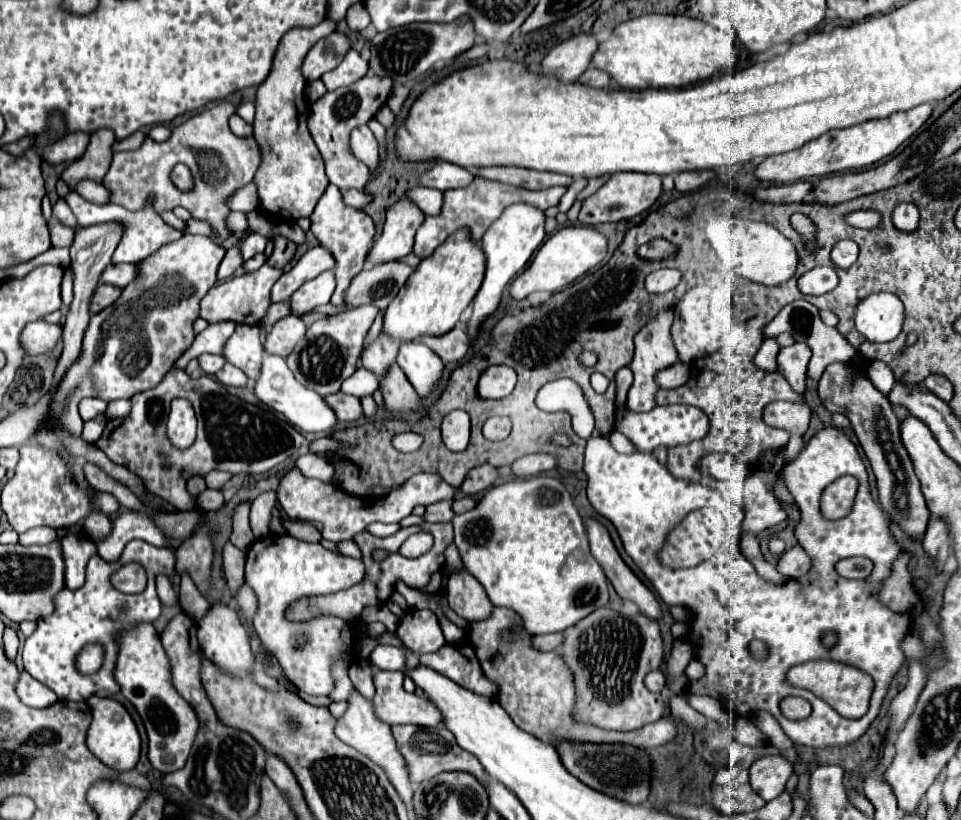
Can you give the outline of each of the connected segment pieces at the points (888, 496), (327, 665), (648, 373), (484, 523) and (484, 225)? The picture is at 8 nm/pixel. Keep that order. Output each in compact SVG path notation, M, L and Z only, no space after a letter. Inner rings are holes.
M830 364L818 382L818 396L822 402L828 402L830 412L842 412L852 422L858 442L866 452L870 466L876 474L878 484L878 502L892 522L902 528L912 540L920 540L928 528L930 512L920 492L918 478L914 474L910 456L900 440L900 422L892 412L890 400L880 394L866 376L854 374L848 364Z
M268 534L250 546L246 554L246 584L258 598L258 610L254 614L256 632L298 690L314 696L328 696L334 690L332 666L336 656L344 658L350 666L358 636L354 636L352 624L338 616L316 616L310 622L290 622L286 618L288 606L304 596L326 596L348 590L364 578L366 568L362 560L336 556L322 544L308 544L294 536ZM260 626L262 630L258 630Z
M666 310L666 312L658 312L656 318L652 322L648 322L638 334L636 334L636 352L634 358L630 362L630 370L634 372L634 384L628 390L628 400L626 400L626 408L630 412L650 412L656 406L656 394L660 390L658 382L656 382L656 374L664 368L674 366L676 362L680 362L678 358L678 350L672 342L672 320L674 320L674 312Z
M550 476L512 480L486 492L474 510L456 514L454 544L460 550L462 564L486 588L494 606L506 606L524 616L524 626L532 634L562 632L598 608L608 604L608 580L600 564L590 554L584 520L572 502L566 486Z
M474 178L468 186L464 188L456 188L456 190L446 190L444 192L444 206L442 212L438 216L424 216L422 226L416 232L416 242L414 242L414 254L420 258L430 256L440 244L446 242L448 236L452 236L454 232L466 228L470 230L470 238L474 242L480 242L484 232L488 230L488 226L500 218L500 214L504 212L504 208L508 204L514 202L526 202L530 206L536 206L540 210L546 210L550 206L556 206L560 202L560 198L564 196L566 188L564 186L554 186L554 188L544 188L544 190L524 190L524 188L516 188L516 186L508 186L502 182L492 182L492 180L484 180L484 178Z

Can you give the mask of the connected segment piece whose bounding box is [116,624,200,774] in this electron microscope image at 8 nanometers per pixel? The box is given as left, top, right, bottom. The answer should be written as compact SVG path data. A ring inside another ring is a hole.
M140 624L140 628L132 632L132 636L124 636L124 644L120 644L120 660L116 662L116 680L120 680L122 694L136 706L146 726L150 740L150 764L164 774L184 768L190 748L196 740L200 722L194 708L178 694L178 690L172 684L170 660L152 624Z

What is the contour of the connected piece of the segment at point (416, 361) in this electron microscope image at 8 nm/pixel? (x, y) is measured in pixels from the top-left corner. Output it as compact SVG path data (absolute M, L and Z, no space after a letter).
M402 344L396 362L420 398L434 394L442 380L444 364L426 344Z

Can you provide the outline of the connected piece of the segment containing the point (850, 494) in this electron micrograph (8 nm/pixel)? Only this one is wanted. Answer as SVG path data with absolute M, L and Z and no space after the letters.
M844 476L838 482L832 482L822 494L822 512L826 518L840 518L852 506L856 494L856 478Z

